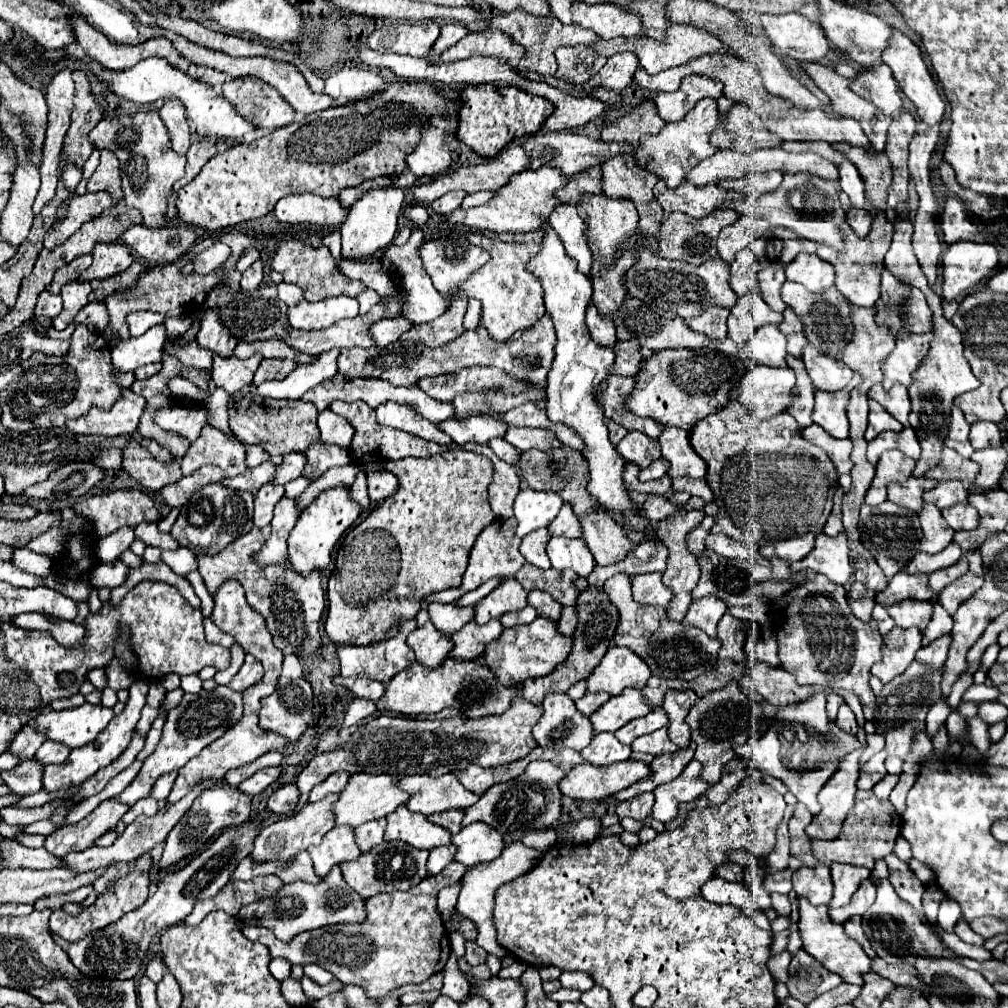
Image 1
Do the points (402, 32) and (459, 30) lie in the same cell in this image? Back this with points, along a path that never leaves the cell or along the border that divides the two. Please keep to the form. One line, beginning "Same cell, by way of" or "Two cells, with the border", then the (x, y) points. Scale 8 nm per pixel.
Two cells, with the border (426, 58), (426, 56), (429, 54), (429, 51), (431, 50), (431, 47), (436, 43), (437, 37), (439, 37), (440, 35), (441, 23)

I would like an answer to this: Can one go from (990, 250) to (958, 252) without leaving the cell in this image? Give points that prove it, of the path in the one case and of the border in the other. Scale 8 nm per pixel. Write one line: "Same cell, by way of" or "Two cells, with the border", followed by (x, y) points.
Same cell, by way of (974, 254)

